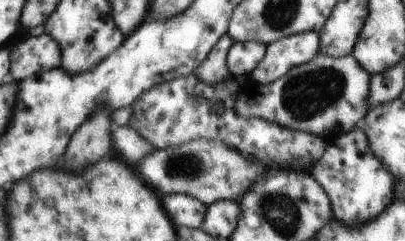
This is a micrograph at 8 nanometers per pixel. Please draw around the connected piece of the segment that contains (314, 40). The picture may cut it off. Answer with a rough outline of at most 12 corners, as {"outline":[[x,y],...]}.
{"outline":[[307,31],[266,45],[248,79],[271,84],[320,50]]}

